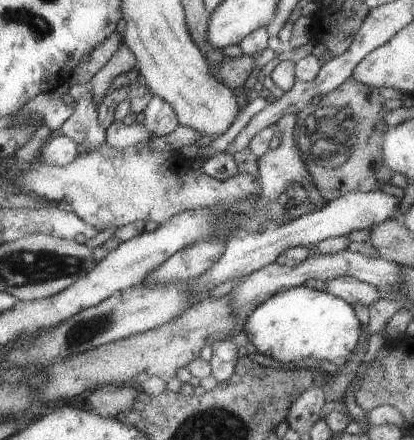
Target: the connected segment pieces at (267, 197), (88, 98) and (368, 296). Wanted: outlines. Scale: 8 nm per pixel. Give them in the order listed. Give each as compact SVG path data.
M286 114L283 118L279 119L277 128L279 128L280 145L275 149L270 149L259 156L257 159L257 172L259 175L259 181L261 182L261 206L267 206L269 202L280 199L281 194L286 194L291 184L304 185L308 182L312 186L317 188L309 168L305 166L305 162L302 158L302 150L298 146L298 142L295 138L295 128L299 122L298 114Z
M89 84L73 86L71 96L75 98L71 115L61 128L51 132L51 136L70 136L77 144L88 148L90 153L107 143L108 130L105 130L103 123L99 122L98 106L95 104L95 96Z
M349 275L341 276L341 278L334 278L326 280L325 292L344 298L349 304L362 304L369 306L377 302L381 296L381 289L377 288L375 284L357 280Z

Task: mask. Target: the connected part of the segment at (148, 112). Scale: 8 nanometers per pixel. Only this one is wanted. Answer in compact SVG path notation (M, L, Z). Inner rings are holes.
M155 95L143 113L147 130L157 137L166 137L181 125L175 106L159 95Z

